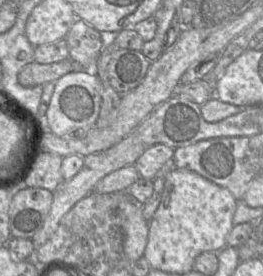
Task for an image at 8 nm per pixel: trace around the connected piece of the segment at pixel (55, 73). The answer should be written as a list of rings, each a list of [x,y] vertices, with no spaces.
[[[70,59],[50,64],[32,62],[21,69],[18,74],[18,82],[23,87],[43,85],[48,82],[56,82],[63,75],[73,71],[84,71],[84,69]]]

